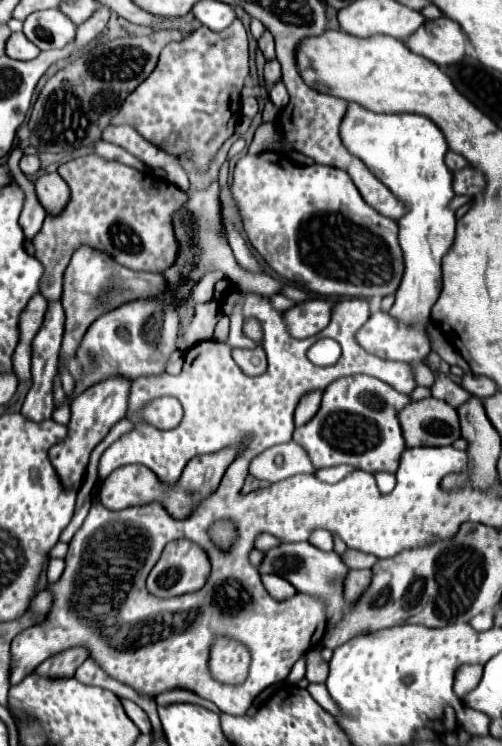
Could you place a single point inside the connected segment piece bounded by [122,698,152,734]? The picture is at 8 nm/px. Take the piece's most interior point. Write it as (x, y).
(135, 713)

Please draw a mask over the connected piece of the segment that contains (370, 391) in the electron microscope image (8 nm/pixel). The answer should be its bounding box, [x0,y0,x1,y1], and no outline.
[292,376,408,474]

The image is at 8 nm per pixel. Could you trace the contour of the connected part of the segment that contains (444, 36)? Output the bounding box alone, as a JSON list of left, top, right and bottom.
[404,16,466,66]

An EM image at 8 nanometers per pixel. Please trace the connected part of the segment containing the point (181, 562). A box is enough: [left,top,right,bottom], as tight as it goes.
[148,540,210,598]

